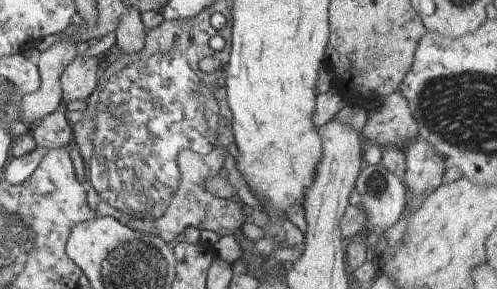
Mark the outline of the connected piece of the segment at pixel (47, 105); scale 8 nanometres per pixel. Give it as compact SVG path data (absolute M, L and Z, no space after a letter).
M72 40L57 42L36 56L41 86L34 93L22 94L19 121L36 124L63 106L61 75L76 57L76 43Z

